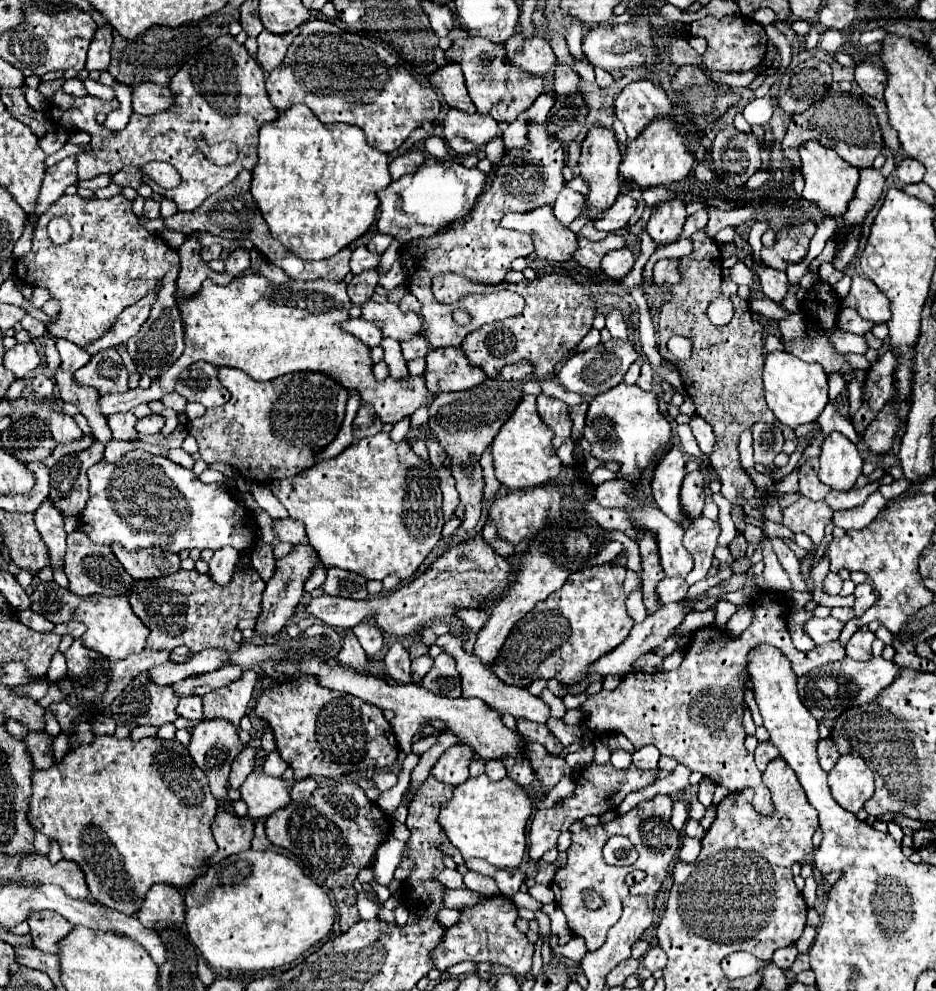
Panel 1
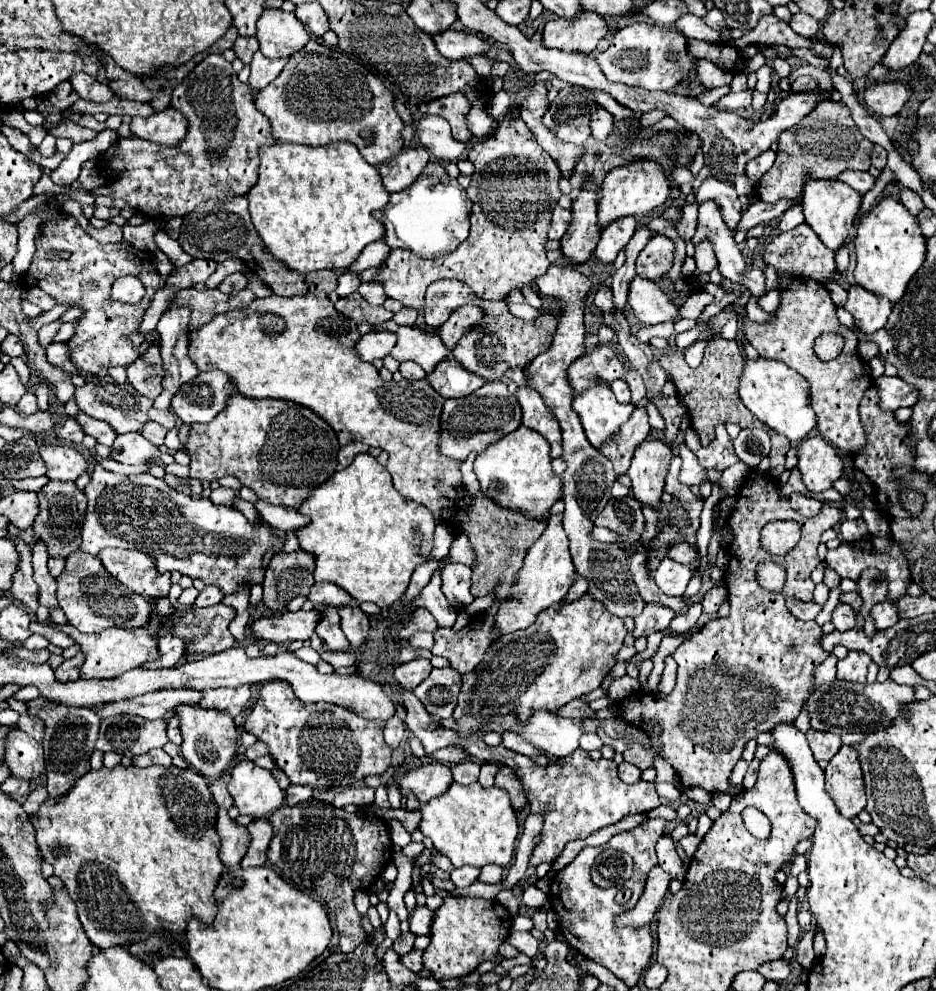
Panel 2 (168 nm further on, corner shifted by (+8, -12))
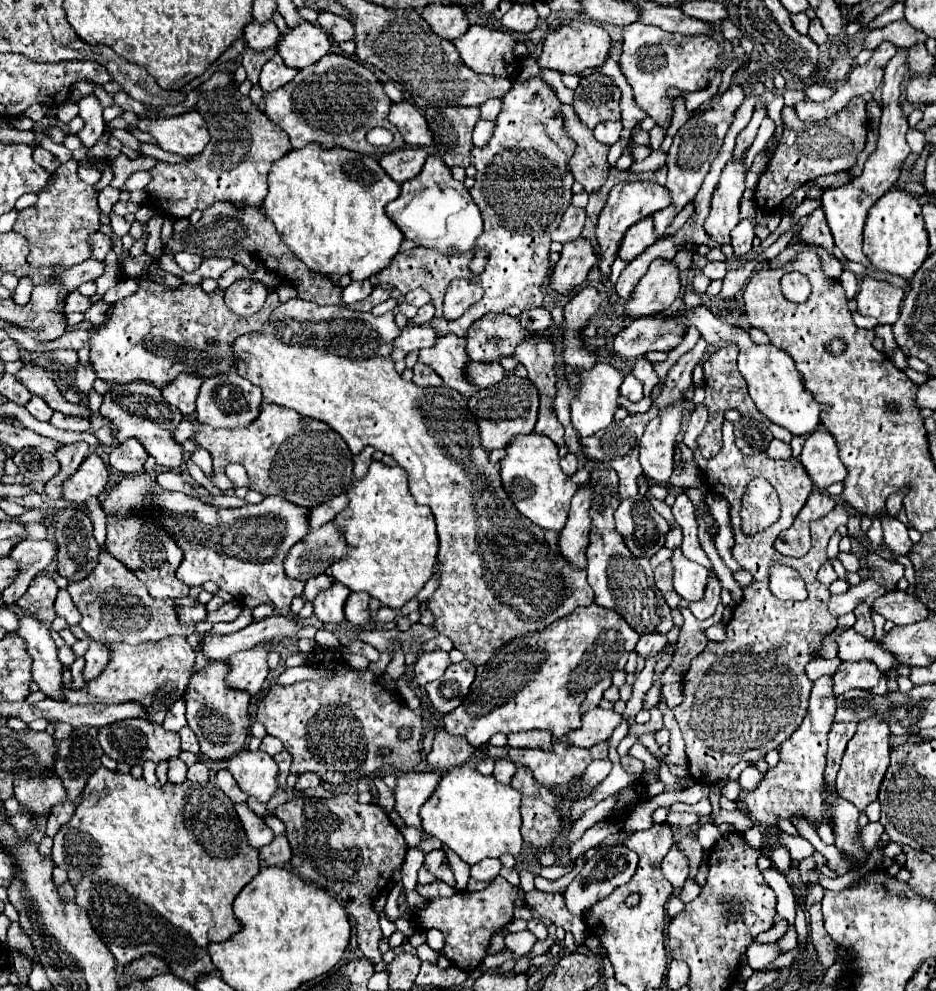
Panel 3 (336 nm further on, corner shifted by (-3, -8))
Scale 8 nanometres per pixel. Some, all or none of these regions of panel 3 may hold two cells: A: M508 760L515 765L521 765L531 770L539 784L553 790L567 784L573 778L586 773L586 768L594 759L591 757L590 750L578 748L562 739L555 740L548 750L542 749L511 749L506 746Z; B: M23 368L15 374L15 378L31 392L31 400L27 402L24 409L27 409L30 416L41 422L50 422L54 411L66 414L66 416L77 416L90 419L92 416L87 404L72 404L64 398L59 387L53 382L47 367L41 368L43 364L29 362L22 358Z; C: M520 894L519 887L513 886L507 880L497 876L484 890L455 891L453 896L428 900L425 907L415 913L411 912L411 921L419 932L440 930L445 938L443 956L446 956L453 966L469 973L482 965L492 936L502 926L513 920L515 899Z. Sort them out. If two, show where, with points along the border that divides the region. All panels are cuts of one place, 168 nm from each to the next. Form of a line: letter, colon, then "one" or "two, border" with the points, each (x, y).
A: one
B: two, border (32, 396), (39, 396), (53, 411)
C: one

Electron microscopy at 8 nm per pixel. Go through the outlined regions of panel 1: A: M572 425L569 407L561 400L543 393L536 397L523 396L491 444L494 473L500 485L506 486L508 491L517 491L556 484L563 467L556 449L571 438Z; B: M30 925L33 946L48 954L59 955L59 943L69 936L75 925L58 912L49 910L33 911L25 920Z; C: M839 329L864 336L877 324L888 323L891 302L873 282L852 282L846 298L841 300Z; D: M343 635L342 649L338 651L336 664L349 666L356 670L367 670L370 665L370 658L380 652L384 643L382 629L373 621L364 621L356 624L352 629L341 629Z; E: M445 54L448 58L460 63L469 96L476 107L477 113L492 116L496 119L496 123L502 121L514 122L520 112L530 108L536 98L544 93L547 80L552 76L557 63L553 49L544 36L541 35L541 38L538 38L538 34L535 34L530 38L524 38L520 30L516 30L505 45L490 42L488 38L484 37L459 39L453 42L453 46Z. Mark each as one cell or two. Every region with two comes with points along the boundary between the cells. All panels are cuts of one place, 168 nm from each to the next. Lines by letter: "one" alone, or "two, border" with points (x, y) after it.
A: two, border (536, 397), (537, 414), (552, 430), (551, 445), (555, 449)
B: one
C: two, border (843, 307), (850, 305), (862, 317), (874, 325)
D: two, border (352, 629), (363, 652), (369, 658)
E: two, border (505, 45), (506, 58), (510, 62), (533, 77), (541, 77), (546, 80)

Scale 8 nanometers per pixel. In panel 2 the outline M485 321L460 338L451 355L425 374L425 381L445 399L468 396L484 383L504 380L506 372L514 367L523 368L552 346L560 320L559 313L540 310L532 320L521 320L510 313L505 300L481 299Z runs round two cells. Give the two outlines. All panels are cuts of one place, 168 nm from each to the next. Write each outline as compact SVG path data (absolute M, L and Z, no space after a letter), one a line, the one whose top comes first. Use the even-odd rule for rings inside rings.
M481 299L485 321L460 338L451 351L452 357L471 374L480 376L485 383L504 380L506 372L514 367L523 368L552 346L560 320L559 313L540 310L532 320L521 320L510 313L505 300Z
M452 355L439 362L434 370L425 374L425 381L436 393L445 399L468 396L484 386L485 381L464 369Z

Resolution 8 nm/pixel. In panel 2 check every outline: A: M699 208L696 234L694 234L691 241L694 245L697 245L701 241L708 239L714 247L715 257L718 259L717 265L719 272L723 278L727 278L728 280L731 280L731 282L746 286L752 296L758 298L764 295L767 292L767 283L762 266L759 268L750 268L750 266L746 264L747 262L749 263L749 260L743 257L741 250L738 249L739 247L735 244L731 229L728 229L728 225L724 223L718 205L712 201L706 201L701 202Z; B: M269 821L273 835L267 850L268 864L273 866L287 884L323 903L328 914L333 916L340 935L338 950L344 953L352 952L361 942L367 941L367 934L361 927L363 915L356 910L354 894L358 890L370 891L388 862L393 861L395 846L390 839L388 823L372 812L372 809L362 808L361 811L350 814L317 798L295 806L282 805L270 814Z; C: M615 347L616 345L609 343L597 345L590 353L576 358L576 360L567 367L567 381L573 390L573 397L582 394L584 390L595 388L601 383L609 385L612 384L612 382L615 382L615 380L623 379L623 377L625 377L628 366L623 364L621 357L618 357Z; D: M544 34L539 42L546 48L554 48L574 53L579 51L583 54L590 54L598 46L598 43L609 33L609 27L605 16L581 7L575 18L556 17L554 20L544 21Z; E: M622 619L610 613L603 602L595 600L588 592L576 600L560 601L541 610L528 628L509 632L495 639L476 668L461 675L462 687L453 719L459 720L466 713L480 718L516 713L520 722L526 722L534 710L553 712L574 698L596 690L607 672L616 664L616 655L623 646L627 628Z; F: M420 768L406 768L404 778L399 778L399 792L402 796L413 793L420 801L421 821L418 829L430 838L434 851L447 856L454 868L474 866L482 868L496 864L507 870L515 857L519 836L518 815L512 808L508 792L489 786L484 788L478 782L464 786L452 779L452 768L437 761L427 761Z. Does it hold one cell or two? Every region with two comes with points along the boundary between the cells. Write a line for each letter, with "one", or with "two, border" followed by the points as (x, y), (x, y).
A: one
B: one
C: one
D: one
E: one
F: two, border (453, 781), (444, 793), (432, 797), (421, 804)

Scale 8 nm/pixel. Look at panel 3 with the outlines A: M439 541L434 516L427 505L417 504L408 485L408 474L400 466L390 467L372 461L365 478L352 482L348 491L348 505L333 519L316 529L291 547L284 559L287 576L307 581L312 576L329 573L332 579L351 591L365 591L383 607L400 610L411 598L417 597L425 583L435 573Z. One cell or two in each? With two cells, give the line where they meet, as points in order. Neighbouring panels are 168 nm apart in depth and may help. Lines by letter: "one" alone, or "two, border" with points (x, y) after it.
A: two, border (332, 521), (343, 531), (347, 546), (346, 553), (336, 560), (327, 571)

